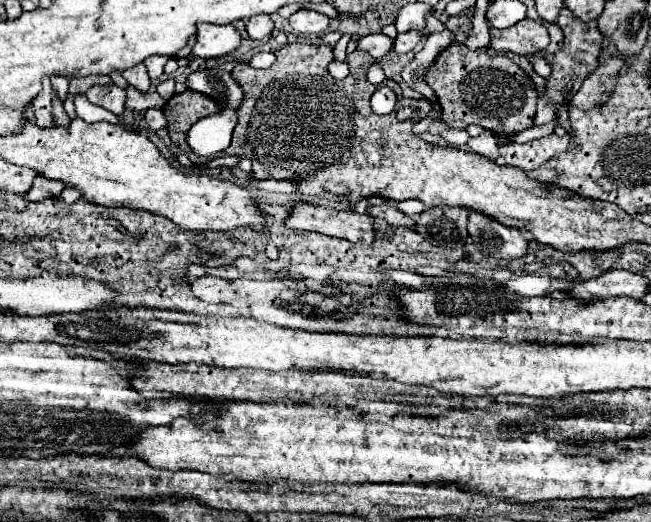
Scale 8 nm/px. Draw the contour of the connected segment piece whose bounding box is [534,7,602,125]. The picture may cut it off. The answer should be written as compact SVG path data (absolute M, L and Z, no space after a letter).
M564 7L560 11L560 17L558 17L556 23L564 31L564 49L562 49L562 53L552 55L552 61L550 61L552 73L546 79L546 93L542 97L538 97L538 111L536 111L536 117L534 117L534 125L546 125L556 117L558 105L562 101L568 103L574 97L574 93L578 91L582 81L596 69L598 57L600 57L602 35L600 35L596 19L594 21L580 21L568 7Z

